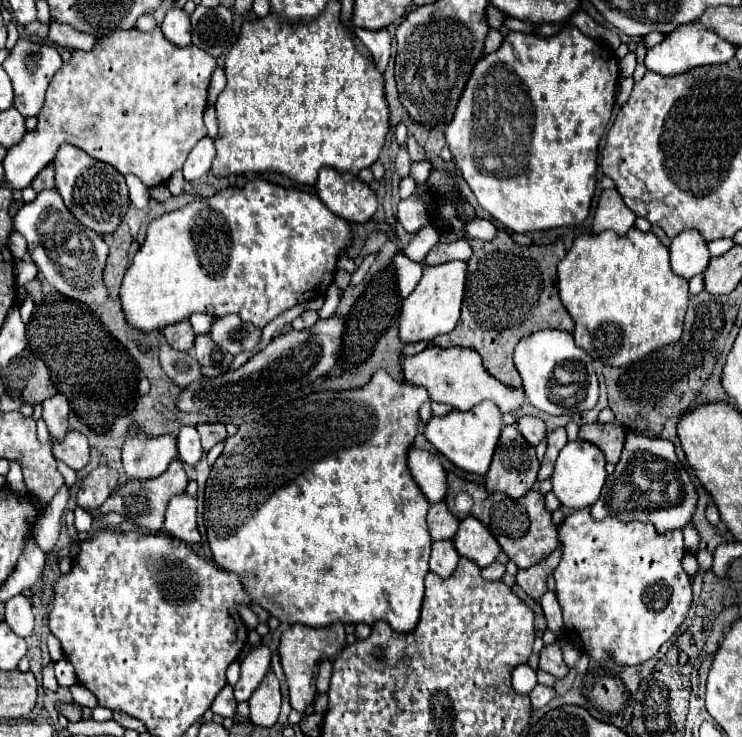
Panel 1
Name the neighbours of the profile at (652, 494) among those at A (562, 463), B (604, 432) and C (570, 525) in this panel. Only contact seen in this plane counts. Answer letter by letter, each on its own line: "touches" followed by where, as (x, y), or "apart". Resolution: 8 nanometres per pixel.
A: touches (600, 492)
B: touches (623, 447)
C: touches (633, 519)

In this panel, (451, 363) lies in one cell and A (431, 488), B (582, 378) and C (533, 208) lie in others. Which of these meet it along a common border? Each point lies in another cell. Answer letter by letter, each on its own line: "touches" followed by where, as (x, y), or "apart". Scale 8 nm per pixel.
A: apart
B: touches (523, 392)
C: apart

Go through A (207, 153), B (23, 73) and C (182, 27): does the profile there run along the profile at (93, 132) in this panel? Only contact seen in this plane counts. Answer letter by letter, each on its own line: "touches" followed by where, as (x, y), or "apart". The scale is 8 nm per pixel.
A: touches (191, 150)
B: touches (47, 88)
C: touches (171, 41)

